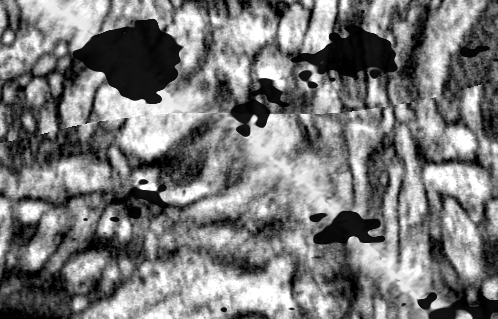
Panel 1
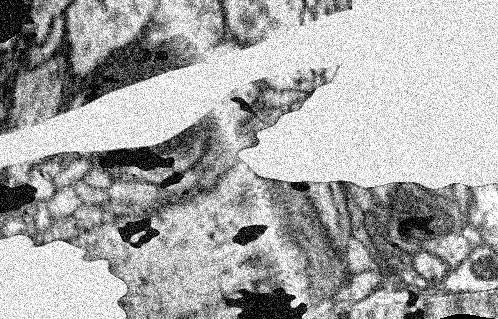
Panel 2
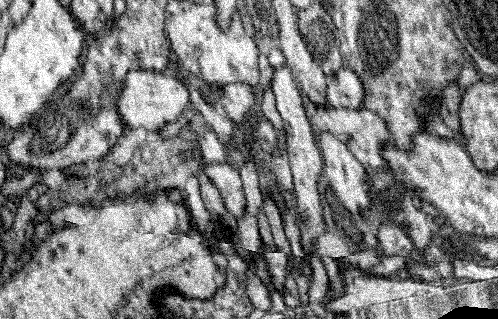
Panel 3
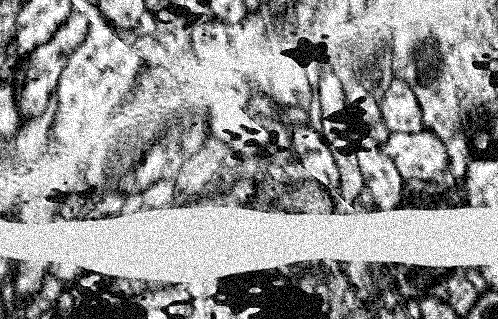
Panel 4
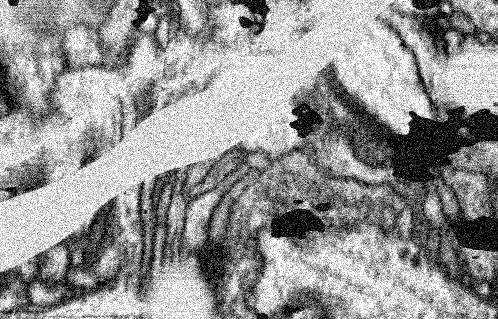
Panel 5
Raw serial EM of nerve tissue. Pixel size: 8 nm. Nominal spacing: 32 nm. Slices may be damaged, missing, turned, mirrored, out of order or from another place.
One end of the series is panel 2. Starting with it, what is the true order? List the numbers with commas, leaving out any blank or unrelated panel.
2, 4, 3, 5, 1

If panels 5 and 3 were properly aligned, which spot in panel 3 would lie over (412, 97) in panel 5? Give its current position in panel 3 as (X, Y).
(4, 90)

